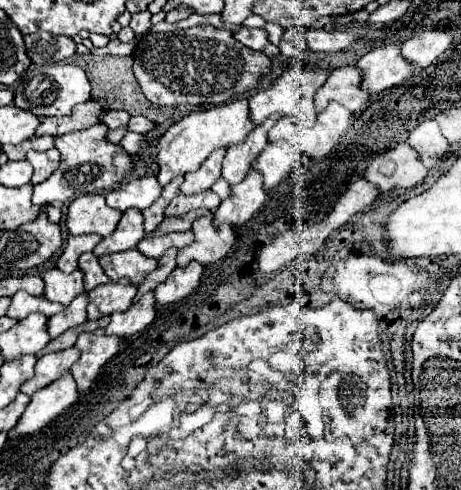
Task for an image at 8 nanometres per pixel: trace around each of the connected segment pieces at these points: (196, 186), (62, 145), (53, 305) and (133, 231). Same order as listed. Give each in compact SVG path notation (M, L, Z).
M213 150L209 158L203 162L203 166L197 168L193 174L185 174L185 180L181 184L183 194L197 194L203 190L209 190L211 184L221 176L221 162L223 162L225 150Z
M95 124L87 130L75 130L55 138L55 148L61 152L61 162L57 170L41 184L33 186L33 204L35 206L61 206L67 200L75 200L79 196L99 192L99 190L113 190L119 182L131 172L131 156L121 150L117 144L109 144L105 140L107 126Z
M17 292L13 296L13 302L7 310L9 318L15 320L23 320L25 316L33 314L33 312L41 312L45 316L53 316L57 312L61 312L65 306L61 306L59 302L49 302L45 296L31 296L27 292Z
M129 208L129 210L123 212L115 232L105 236L99 242L99 246L95 246L93 254L95 256L105 256L105 254L111 254L111 252L123 252L123 250L135 248L143 236L145 236L145 230L143 230L141 210Z

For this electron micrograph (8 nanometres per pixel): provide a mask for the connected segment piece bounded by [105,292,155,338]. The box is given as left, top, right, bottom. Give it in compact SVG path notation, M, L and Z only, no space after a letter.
M149 292L137 304L133 304L127 312L115 312L111 316L109 326L105 328L105 334L127 338L141 332L153 320L155 320L155 298L153 298L153 292Z

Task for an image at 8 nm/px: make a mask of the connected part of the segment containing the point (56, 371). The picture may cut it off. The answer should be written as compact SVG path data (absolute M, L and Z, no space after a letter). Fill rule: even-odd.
M73 346L73 348L67 348L67 350L61 350L61 352L53 352L53 354L45 354L37 360L35 364L35 376L25 382L21 386L21 392L25 394L35 394L37 390L45 388L47 384L55 382L65 370L71 368L71 364L79 358L79 350Z

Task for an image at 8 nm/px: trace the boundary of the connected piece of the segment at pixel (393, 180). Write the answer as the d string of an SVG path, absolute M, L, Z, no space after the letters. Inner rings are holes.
M401 142L377 154L365 168L363 178L375 184L381 192L387 192L393 188L413 188L423 182L425 176L427 170L417 152L407 142Z

